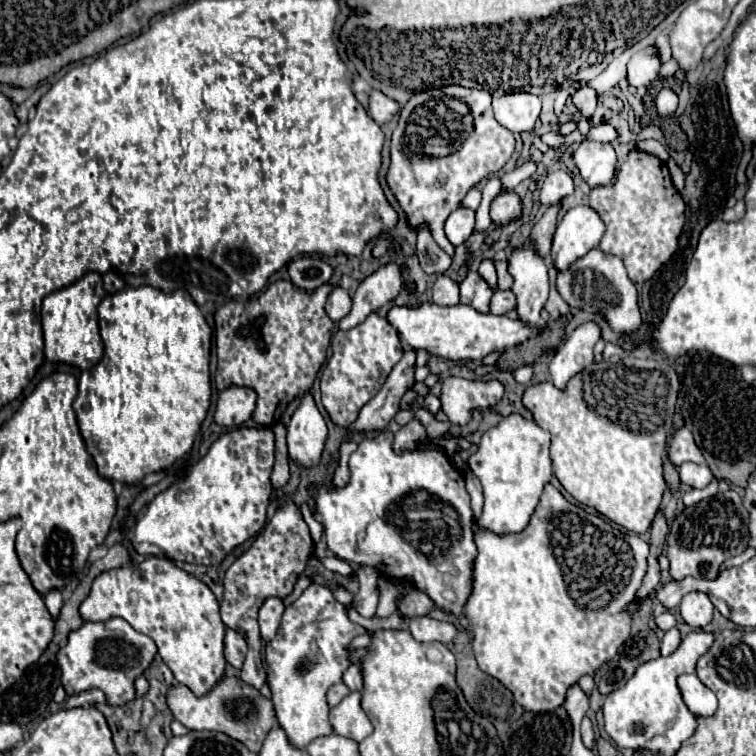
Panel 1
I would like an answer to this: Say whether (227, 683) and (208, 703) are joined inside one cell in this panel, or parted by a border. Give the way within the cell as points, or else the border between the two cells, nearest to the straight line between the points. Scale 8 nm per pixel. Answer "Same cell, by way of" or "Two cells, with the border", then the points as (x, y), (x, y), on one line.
Same cell, by way of (214, 694)

